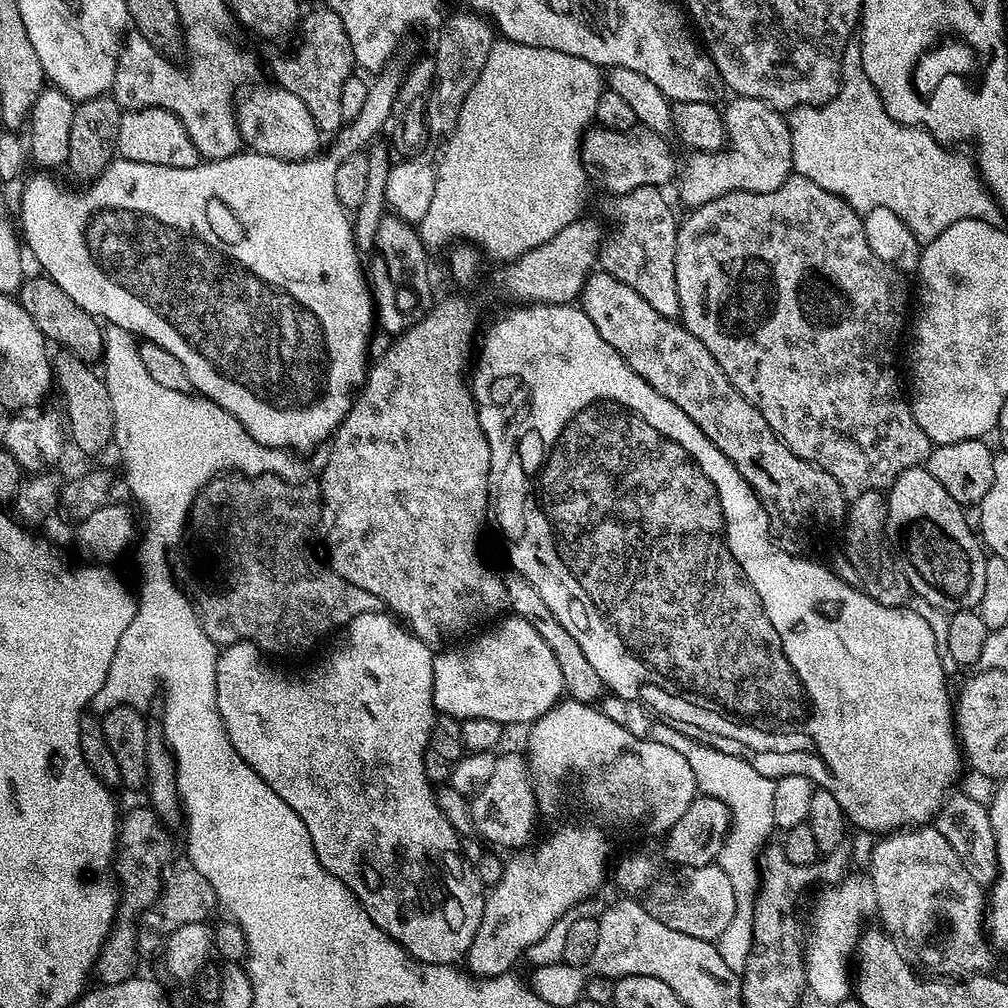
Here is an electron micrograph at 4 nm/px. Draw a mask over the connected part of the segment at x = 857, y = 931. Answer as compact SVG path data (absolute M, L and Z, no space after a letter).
M848 874L835 886L824 886L816 893L816 901L812 904L812 932L807 933L806 947L804 950L804 962L808 970L808 988L824 1004L839 1006L843 1000L850 996L850 968L848 972L848 963L853 963L854 953L857 951L862 929L865 927L864 915L870 913L876 907L874 890L872 889L871 875L854 876Z

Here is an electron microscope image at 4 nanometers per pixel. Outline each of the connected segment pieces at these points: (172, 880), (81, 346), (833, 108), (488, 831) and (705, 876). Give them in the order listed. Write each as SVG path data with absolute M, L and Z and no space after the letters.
M176 858L165 867L160 897L141 915L136 925L136 951L141 957L151 952L159 953L165 947L165 940L179 927L187 923L207 921L212 911L217 911L218 901L210 882L198 874L198 870L187 859Z
M43 274L29 275L20 287L18 299L26 310L26 314L34 318L34 326L38 326L45 341L55 342L60 347L73 352L78 358L89 362L101 359L104 351L104 338L97 317L82 310L82 306L78 306L78 302L74 302L74 298L70 298L66 290L58 287L50 277Z
M859 43L846 46L842 58L842 74L838 94L828 104L802 106L794 108L786 116L792 143L792 166L795 175L810 178L810 182L818 182L822 190L830 190L838 194L849 206L861 214L874 210L874 206L886 206L886 210L894 210L910 230L920 240L921 245L931 242L942 234L942 230L950 230L954 222L959 220L981 220L987 224L1003 225L1005 213L1001 212L991 192L980 178L977 165L964 150L942 144L935 140L925 128L911 128L909 124L900 124L882 106L882 98L878 98L878 90L866 78L866 70L862 70L862 50Z
M516 752L496 756L494 774L490 774L479 792L471 797L470 815L475 835L489 845L497 844L492 845L497 849L519 850L533 839L532 827L536 824L536 816L538 817L536 789L528 771L528 761L521 753L520 756Z
M713 862L701 868L689 868L683 875L681 880L673 884L653 883L643 897L644 908L658 922L679 933L711 942L719 941L722 930L726 930L730 918L734 918L736 909L734 886L730 886L726 870L722 870L719 863Z

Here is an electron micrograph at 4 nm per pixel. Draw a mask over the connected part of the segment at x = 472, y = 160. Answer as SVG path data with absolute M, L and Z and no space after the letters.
M497 39L490 50L490 58L486 58L486 66L482 66L482 74L478 74L478 82L474 82L470 94L466 94L466 102L462 102L458 126L444 148L444 155L440 157L440 166L436 170L434 182L434 198L430 201L430 210L426 210L426 218L422 218L418 225L421 241L427 251L435 254L457 242L467 242L481 253L489 252L494 259L500 260L499 262L507 262L534 250L534 246L550 242L554 234L558 234L558 230L566 230L570 222L581 219L583 212L580 211L584 208L584 191L588 188L588 176L584 173L583 162L580 161L580 143L583 140L585 143L586 133L593 127L598 110L598 98L602 98L605 90L605 77L595 64L582 58L574 58L570 54L562 54L562 50L546 50L542 46L526 46L522 42Z

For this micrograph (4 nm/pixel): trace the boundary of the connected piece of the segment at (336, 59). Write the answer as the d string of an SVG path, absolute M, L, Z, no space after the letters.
M321 6L307 16L308 13L298 28L300 45L296 52L278 57L272 64L272 72L279 87L290 90L290 94L298 94L298 98L306 102L306 110L310 110L310 118L314 118L321 133L335 134L342 127L338 119L342 86L346 86L354 74L350 38L346 34L346 26L342 26L342 18L338 18L332 8Z

